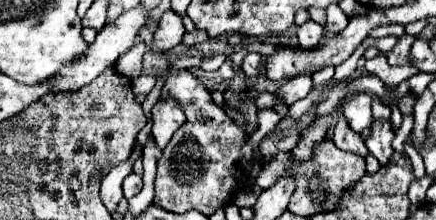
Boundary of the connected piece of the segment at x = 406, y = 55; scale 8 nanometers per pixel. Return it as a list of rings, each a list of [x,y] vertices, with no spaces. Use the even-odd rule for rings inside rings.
[[[402,35],[398,39],[398,43],[388,53],[384,53],[388,63],[390,65],[410,65],[410,47],[416,39],[418,37],[414,37],[414,35]]]

